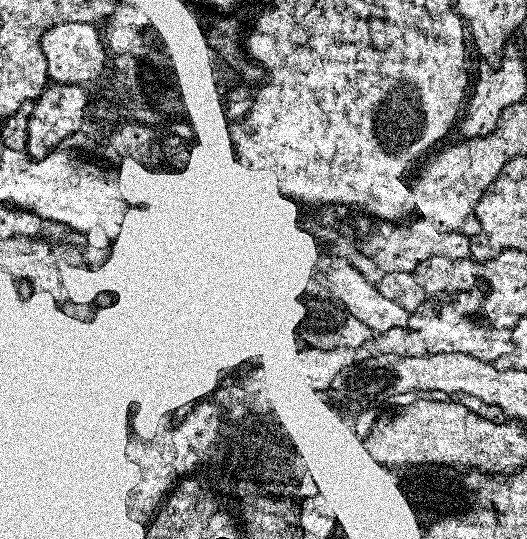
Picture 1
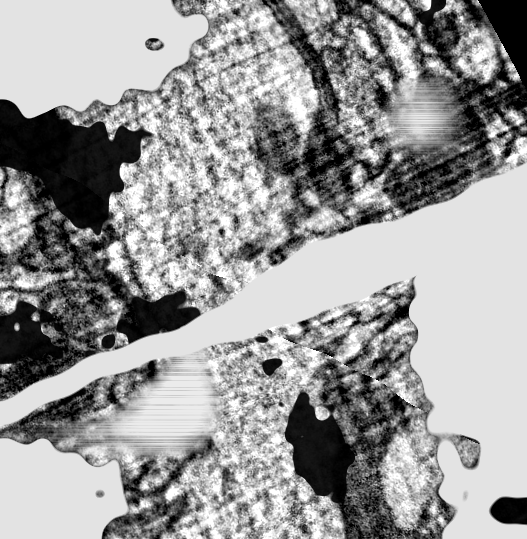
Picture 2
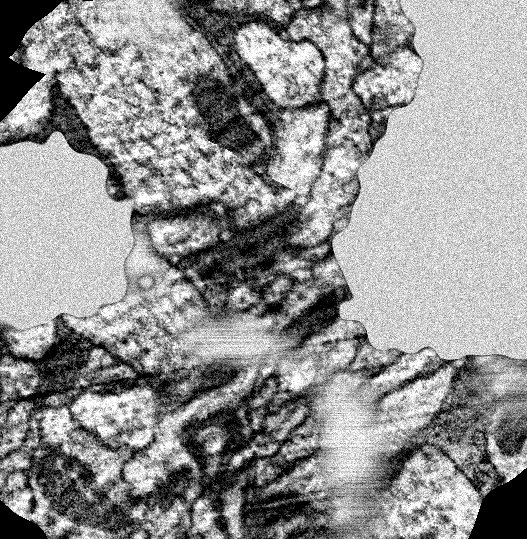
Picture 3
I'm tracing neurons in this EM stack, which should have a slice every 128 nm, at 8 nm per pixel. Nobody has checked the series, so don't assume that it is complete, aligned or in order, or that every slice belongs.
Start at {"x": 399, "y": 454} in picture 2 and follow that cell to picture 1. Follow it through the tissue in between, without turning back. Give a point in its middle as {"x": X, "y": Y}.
{"x": 447, "y": 433}

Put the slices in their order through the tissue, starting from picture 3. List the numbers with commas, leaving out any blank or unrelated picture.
3, 1, 2

